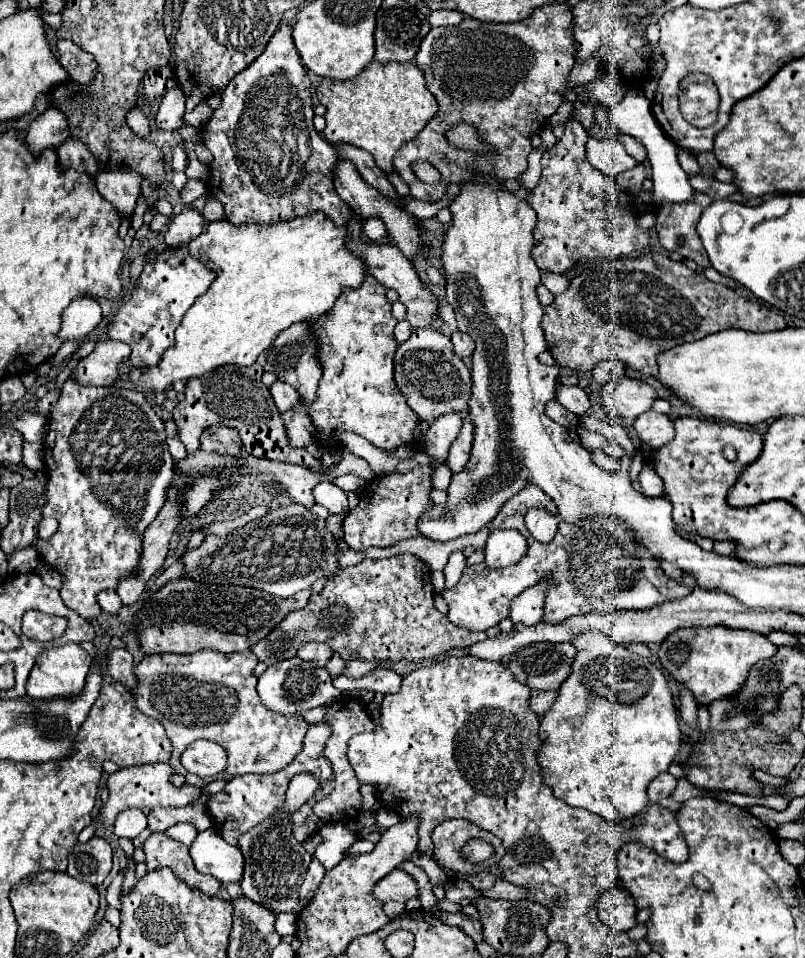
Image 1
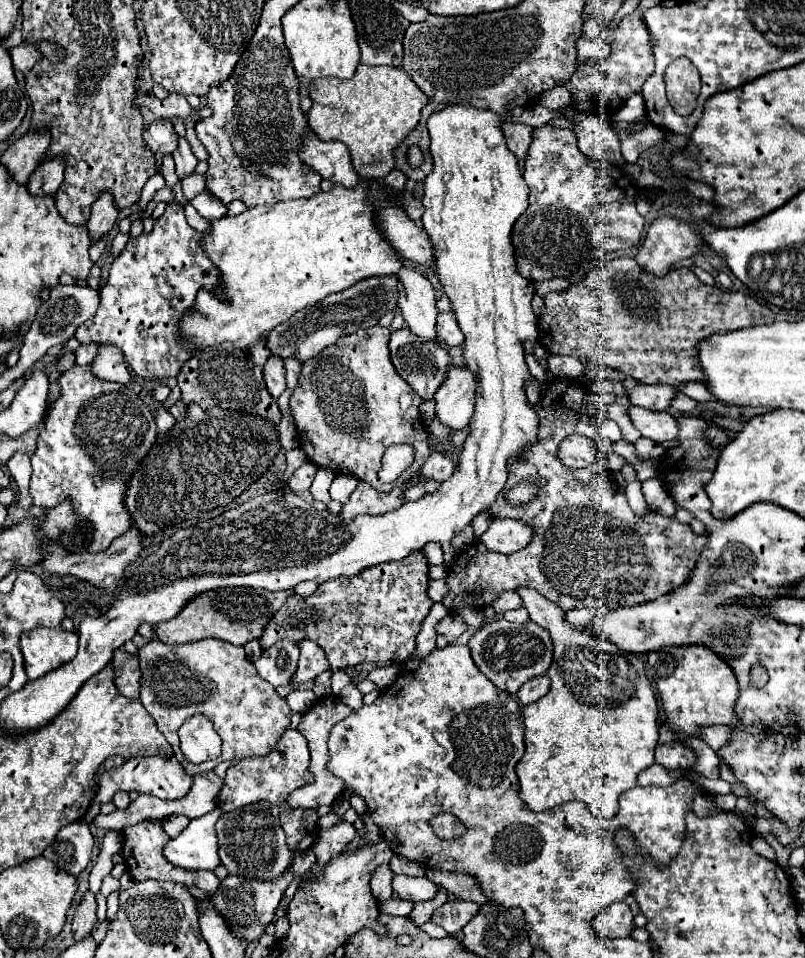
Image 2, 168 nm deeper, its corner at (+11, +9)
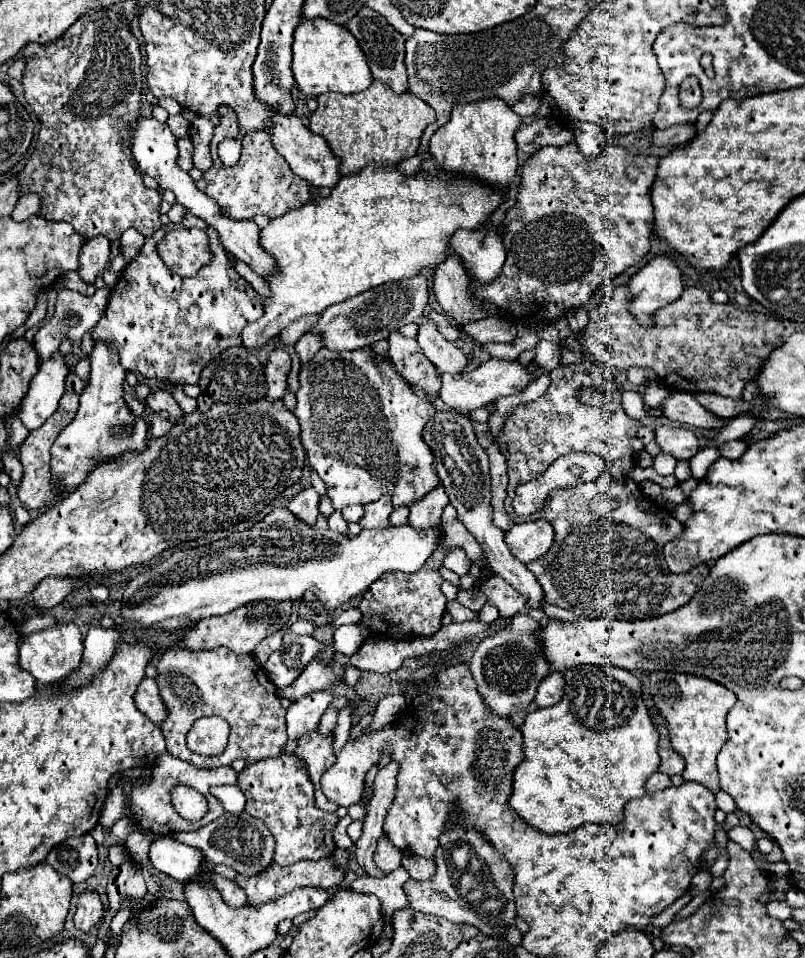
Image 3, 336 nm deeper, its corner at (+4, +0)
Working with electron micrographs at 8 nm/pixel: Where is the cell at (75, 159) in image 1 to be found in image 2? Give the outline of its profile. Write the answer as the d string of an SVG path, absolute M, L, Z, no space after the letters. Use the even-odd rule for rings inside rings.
M51 158L41 162L27 182L29 192L37 196L55 194L57 186L61 186L63 182L63 172L65 172L63 168L65 168L65 162L61 162L61 158Z

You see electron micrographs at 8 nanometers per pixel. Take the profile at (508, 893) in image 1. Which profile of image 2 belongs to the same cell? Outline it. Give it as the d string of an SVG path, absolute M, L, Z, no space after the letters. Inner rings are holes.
M427 870L427 878L435 884L441 884L449 894L455 898L472 901L477 904L486 904L488 901L475 880L467 874L457 874L457 872L441 872L441 870Z

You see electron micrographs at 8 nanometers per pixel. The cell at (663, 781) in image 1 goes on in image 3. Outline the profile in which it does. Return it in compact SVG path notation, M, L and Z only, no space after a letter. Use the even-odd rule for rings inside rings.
M654 773L654 775L646 781L646 789L648 789L648 793L662 791L662 789L666 789L666 787L670 787L670 785L672 785L672 783L670 783L670 777L664 775L664 773Z

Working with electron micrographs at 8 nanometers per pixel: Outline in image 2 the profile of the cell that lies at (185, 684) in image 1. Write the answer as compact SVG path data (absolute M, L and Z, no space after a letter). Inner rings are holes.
M211 638L181 646L167 646L159 640L151 640L139 648L137 658L141 666L139 700L173 746L175 758L185 770L187 760L179 750L177 730L195 714L205 714L213 722L213 728L223 740L223 762L269 754L291 724L291 710L285 698L257 674L243 646Z

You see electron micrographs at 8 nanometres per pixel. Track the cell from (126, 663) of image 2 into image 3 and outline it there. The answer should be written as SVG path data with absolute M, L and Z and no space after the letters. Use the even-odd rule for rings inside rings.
M146 677L140 683L140 687L138 687L136 695L134 695L134 701L136 701L136 707L156 725L160 725L168 717L164 701L160 699L160 693L158 693L158 685L150 677Z

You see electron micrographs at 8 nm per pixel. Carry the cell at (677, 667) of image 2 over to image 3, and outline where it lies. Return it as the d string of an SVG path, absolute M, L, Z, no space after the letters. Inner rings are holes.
M674 671L650 673L650 695L656 709L666 719L672 749L684 759L686 767L682 779L696 781L712 789L712 793L718 793L720 785L718 785L718 771L716 771L716 755L728 741L726 713L734 707L736 695L710 679L682 675Z

